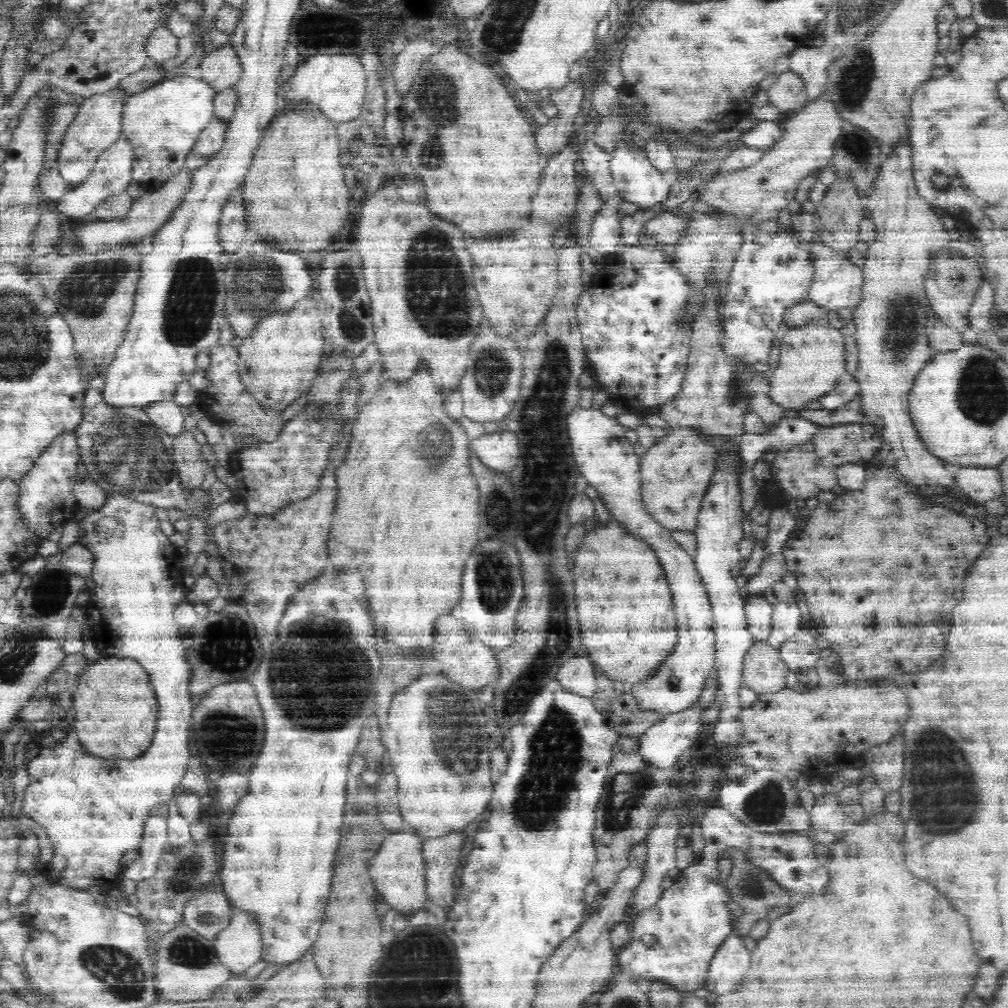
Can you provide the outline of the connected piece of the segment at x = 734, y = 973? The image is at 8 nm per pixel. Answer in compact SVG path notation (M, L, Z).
M730 933L713 952L707 966L706 982L703 984L706 990L724 994L740 988L738 984L748 974L750 966L750 952L746 950L742 937Z

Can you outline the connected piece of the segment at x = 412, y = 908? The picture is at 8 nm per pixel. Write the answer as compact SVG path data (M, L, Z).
M392 832L389 836L390 838L380 846L380 852L372 858L370 876L378 896L382 896L383 902L390 907L389 910L411 916L430 901L426 892L426 863L421 853L423 840L410 832Z

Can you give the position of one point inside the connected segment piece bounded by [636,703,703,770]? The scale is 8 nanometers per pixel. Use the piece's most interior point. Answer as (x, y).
(659, 746)

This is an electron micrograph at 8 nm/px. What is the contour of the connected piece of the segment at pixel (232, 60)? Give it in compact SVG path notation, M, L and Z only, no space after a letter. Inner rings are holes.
M232 46L204 54L197 68L200 70L199 79L205 82L214 94L236 85L240 79L240 63Z

